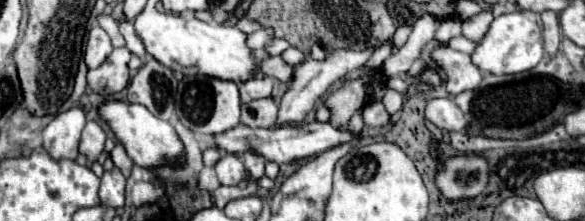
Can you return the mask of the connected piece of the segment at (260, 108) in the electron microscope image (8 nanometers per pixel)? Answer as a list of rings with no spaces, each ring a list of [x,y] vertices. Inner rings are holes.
[[[271,98],[253,100],[241,106],[241,122],[251,128],[273,128],[277,120],[277,104]]]

